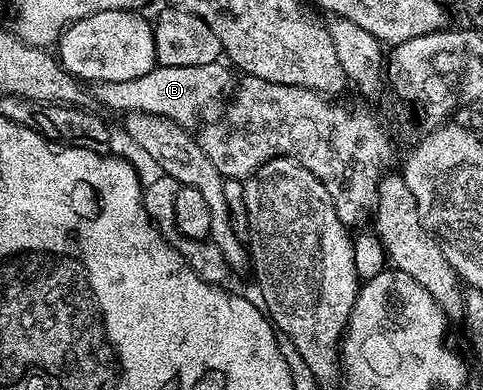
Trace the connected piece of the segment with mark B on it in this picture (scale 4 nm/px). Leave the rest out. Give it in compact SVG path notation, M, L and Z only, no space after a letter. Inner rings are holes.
M220 61L191 67L156 65L152 71L137 79L97 81L91 84L89 90L91 100L96 105L98 103L120 113L156 114L182 128L193 129L202 122L209 123L221 116L236 85L232 75L233 70Z

